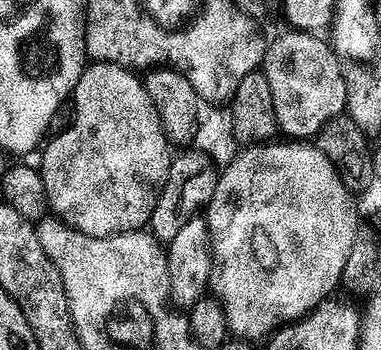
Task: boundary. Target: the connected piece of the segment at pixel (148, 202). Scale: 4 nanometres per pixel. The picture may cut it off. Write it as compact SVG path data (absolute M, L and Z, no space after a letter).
M91 62L74 87L74 120L70 127L64 128L41 148L40 170L49 210L68 226L92 237L143 230L149 224L160 189L168 177L172 147L166 142L166 134L148 97L145 82L134 75L137 74L131 68L115 63Z

